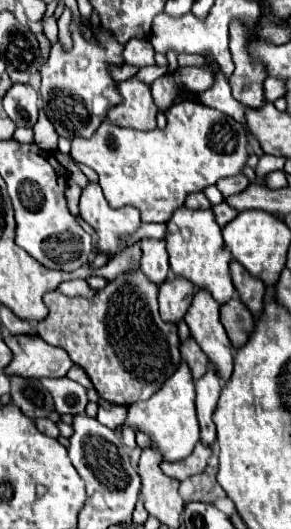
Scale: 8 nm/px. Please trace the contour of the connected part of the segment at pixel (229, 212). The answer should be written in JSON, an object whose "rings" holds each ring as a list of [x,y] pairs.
{"rings":[[[228,203],[214,205],[214,207],[212,207],[212,211],[214,211],[214,215],[216,215],[216,223],[218,223],[220,227],[224,227],[226,223],[230,223],[230,221],[238,215],[238,211],[236,211],[236,209],[232,209]]]}

